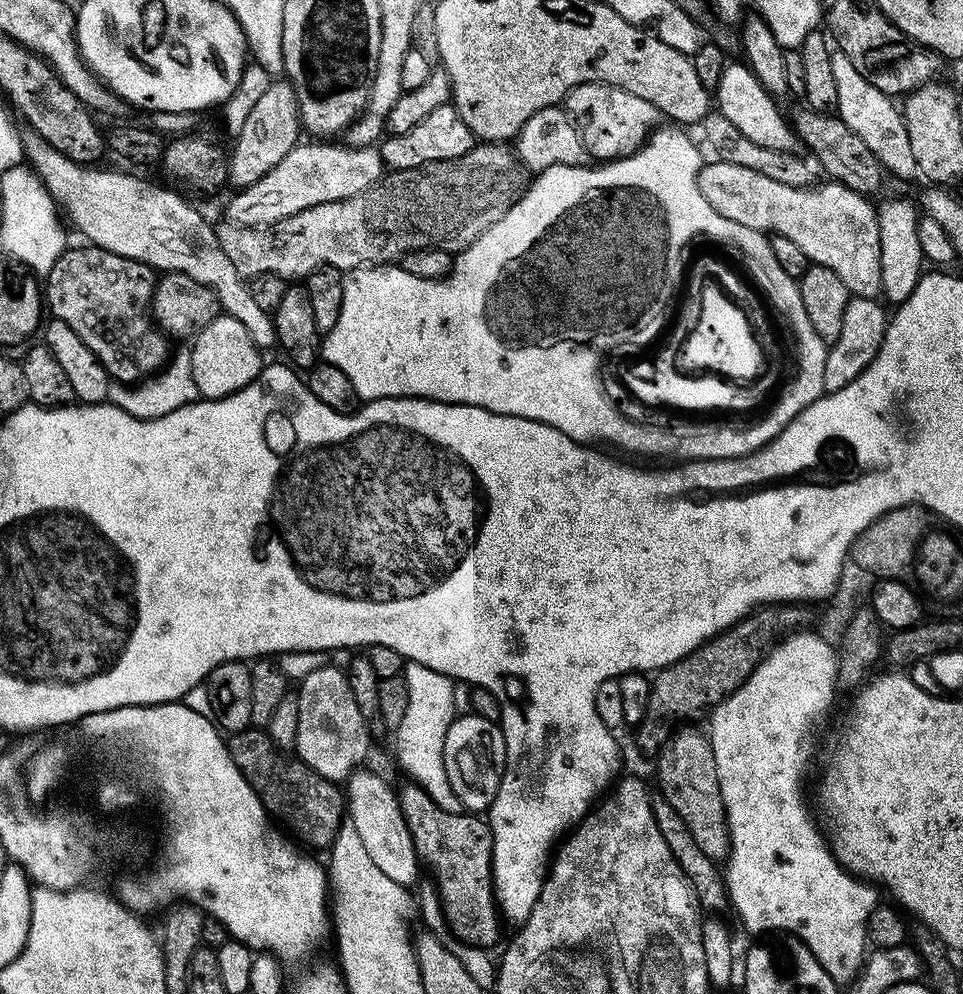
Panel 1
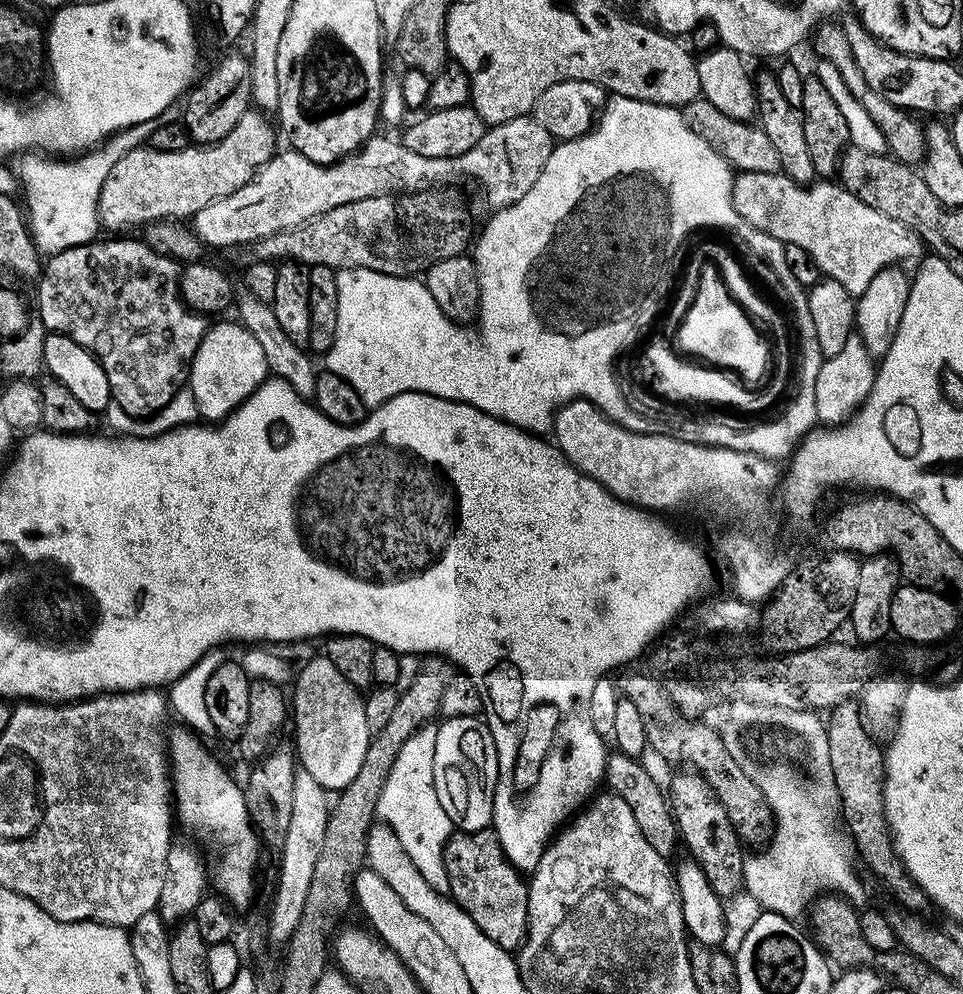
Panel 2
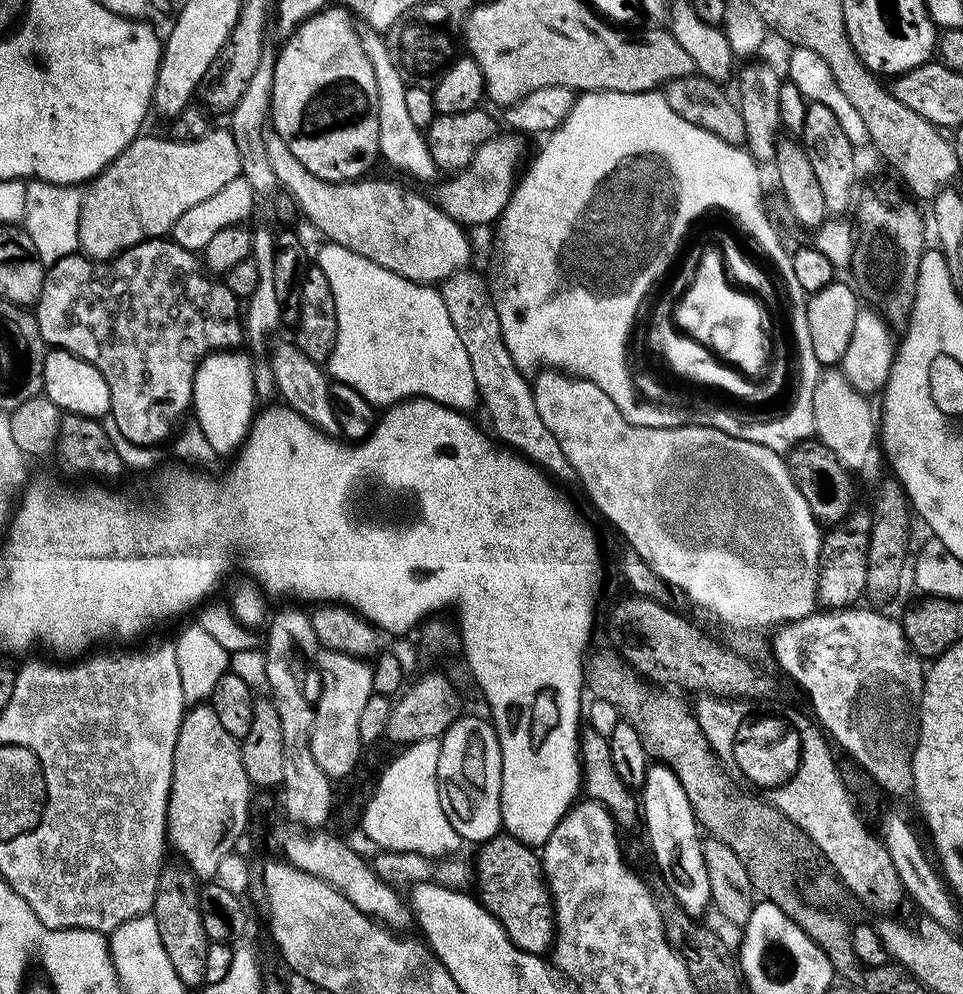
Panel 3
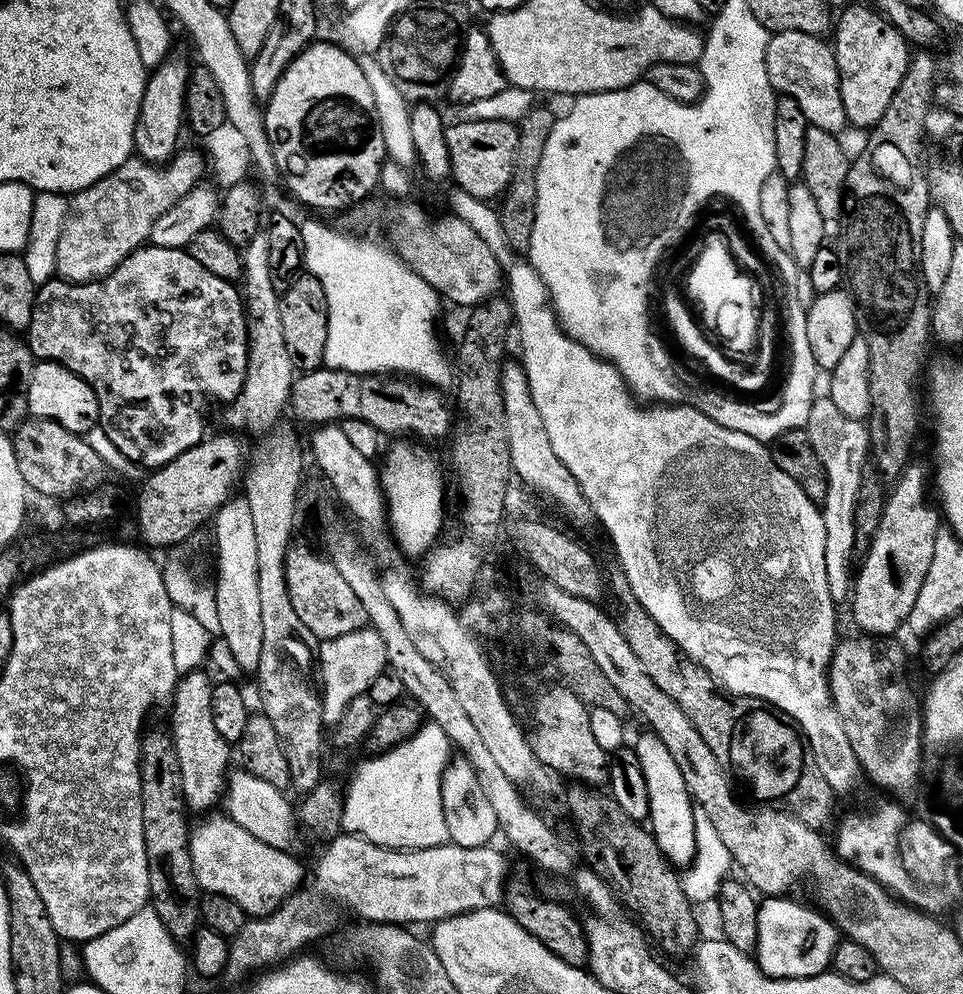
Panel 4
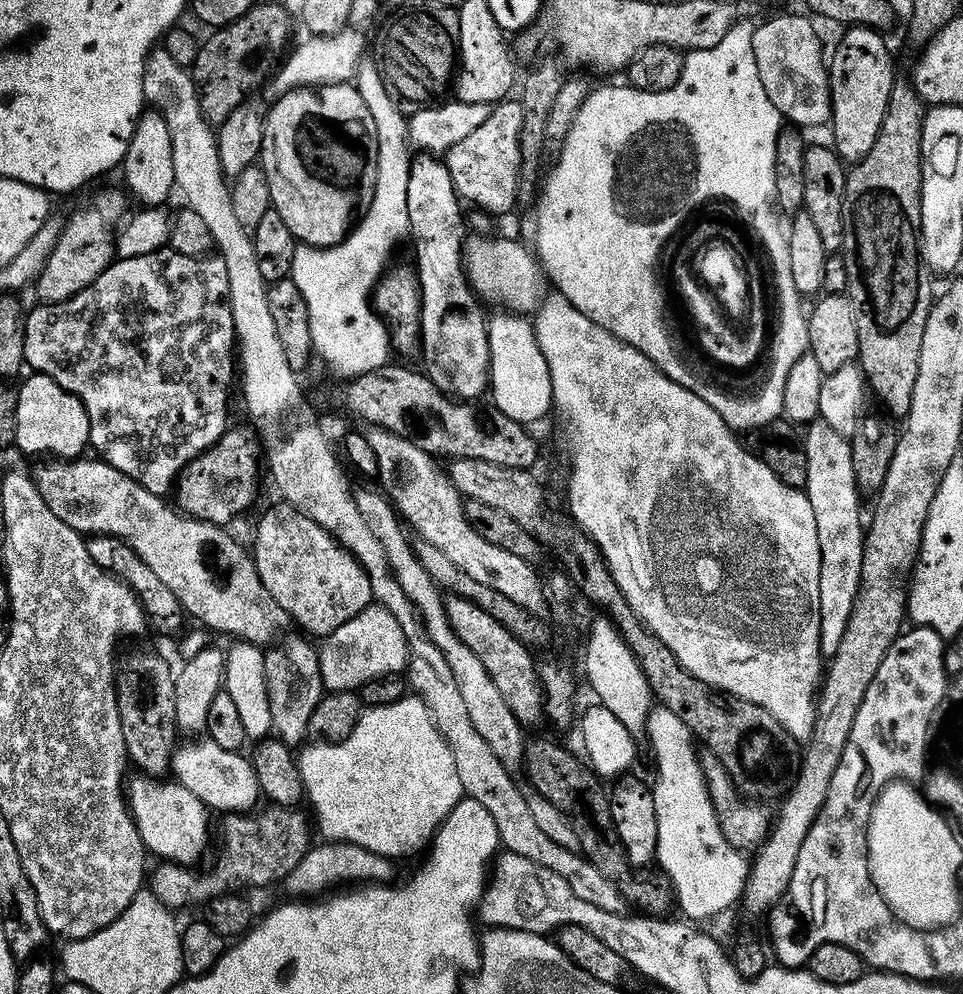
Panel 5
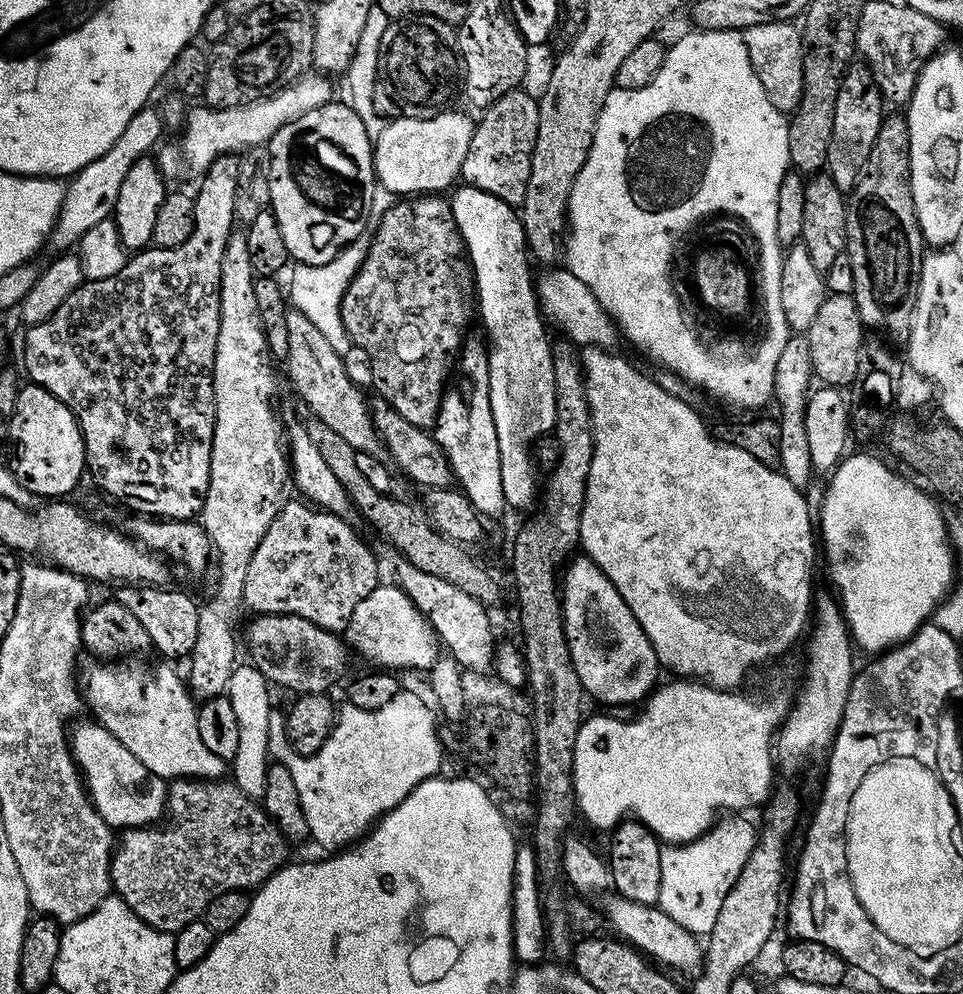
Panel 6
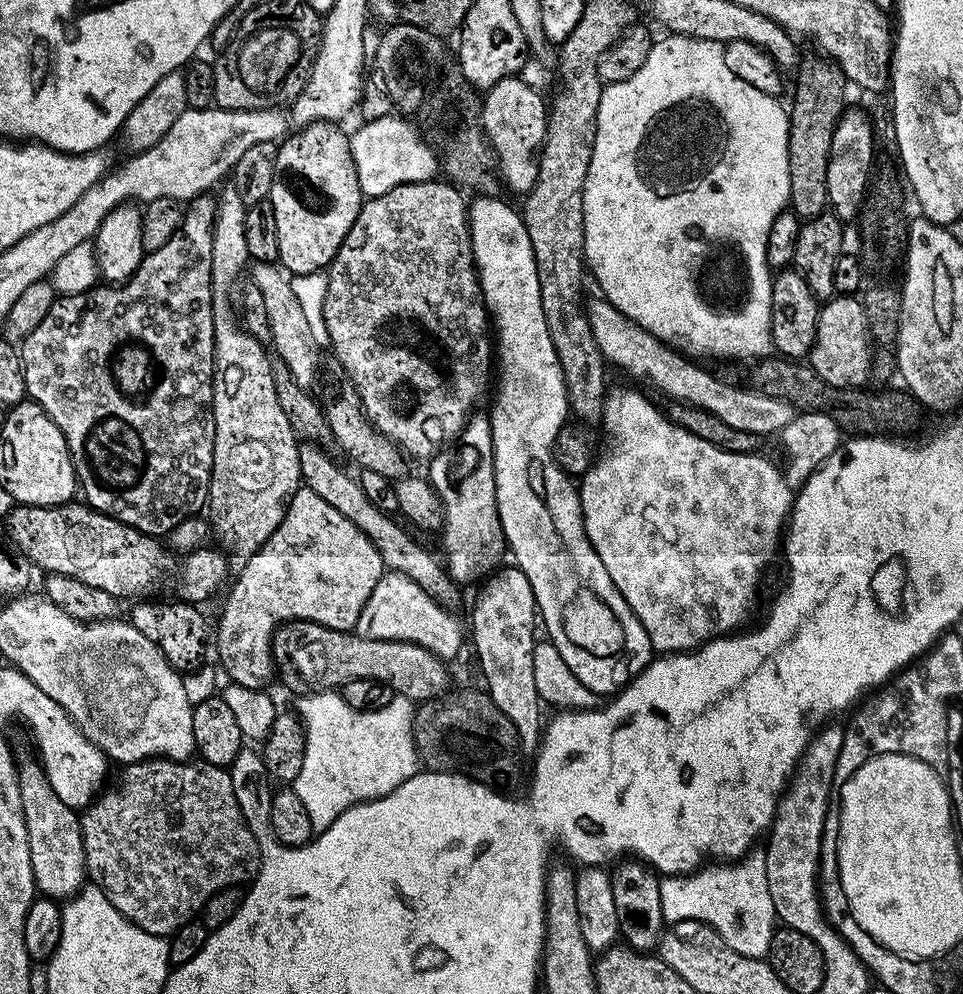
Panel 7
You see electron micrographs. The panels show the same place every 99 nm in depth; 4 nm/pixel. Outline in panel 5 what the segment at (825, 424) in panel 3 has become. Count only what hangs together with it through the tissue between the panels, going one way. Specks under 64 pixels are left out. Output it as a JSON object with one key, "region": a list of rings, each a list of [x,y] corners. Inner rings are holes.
{"region":[[[821,427],[824,440],[812,440],[802,452],[803,491],[814,510],[814,526],[818,526],[820,569],[818,570],[818,618],[820,619],[820,654],[830,658],[846,634],[846,622],[854,610],[860,589],[865,525],[860,524],[860,496],[852,465],[852,446],[832,428]]]}

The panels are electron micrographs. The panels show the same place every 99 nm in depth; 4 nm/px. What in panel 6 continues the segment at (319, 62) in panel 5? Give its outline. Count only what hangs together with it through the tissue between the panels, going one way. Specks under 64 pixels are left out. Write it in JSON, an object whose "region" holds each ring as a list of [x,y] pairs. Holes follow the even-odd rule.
{"region":[[[312,72],[305,74],[294,83],[288,84],[276,93],[258,100],[252,100],[240,107],[210,108],[192,107],[185,115],[182,126],[182,154],[185,162],[196,174],[208,168],[210,162],[220,155],[229,155],[250,147],[265,145],[274,133],[292,122],[294,118],[333,101],[332,84],[329,77]]]}

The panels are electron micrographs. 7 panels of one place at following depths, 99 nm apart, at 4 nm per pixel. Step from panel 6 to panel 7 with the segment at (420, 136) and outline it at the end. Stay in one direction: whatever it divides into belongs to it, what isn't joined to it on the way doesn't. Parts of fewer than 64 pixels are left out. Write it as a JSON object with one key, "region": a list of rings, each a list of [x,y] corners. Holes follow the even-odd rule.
{"region":[[[381,114],[369,119],[367,121],[369,124],[362,125],[350,136],[352,161],[358,174],[358,186],[361,193],[368,198],[386,194],[394,190],[394,186],[417,184],[423,180],[433,179],[437,175],[438,156],[430,147],[429,141],[423,135],[420,137],[404,121],[407,119],[396,114],[391,115]]]}

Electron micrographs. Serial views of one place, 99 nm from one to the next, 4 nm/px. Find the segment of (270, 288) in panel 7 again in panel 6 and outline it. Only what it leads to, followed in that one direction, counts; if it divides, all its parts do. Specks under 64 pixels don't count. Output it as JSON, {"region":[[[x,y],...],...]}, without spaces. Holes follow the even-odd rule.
{"region":[[[294,306],[286,311],[286,342],[288,343],[288,376],[296,387],[298,395],[304,399],[306,407],[312,411],[315,419],[326,422],[330,430],[342,434],[346,442],[357,450],[376,450],[382,441],[380,434],[372,424],[372,415],[369,412],[369,401],[360,393],[360,388],[348,377],[348,368],[344,365],[345,357],[330,341],[323,336],[322,330],[306,318]]]}

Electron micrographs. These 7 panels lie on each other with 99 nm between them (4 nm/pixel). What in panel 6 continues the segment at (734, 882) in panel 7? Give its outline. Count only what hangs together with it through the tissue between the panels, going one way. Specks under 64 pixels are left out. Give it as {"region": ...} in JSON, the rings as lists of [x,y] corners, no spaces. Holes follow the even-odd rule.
{"region":[[[744,818],[717,819],[712,827],[697,840],[690,840],[687,844],[668,846],[661,851],[662,890],[658,907],[666,914],[670,914],[670,918],[674,918],[678,926],[697,934],[707,934],[712,931],[714,922],[718,918],[718,910],[722,910],[722,902],[726,894],[730,894],[730,886],[734,886],[738,874],[742,874],[742,868],[746,866],[746,860],[750,858],[758,839],[757,825],[740,819]]]}

